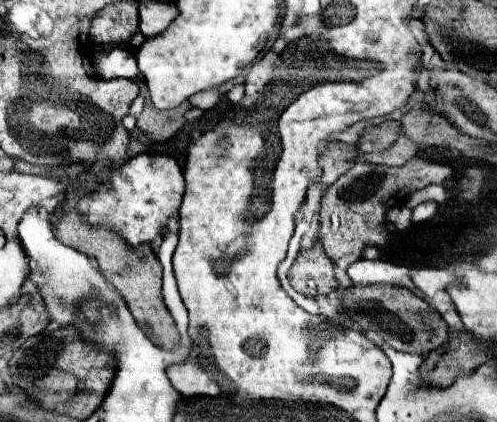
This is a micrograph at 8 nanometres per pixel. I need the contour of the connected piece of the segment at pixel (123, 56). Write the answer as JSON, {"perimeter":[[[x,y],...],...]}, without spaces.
{"perimeter":[[[99,47],[95,65],[97,65],[97,75],[101,75],[103,79],[115,79],[115,77],[137,79],[137,75],[139,75],[133,53],[123,47],[113,47],[109,51],[103,51]]]}

